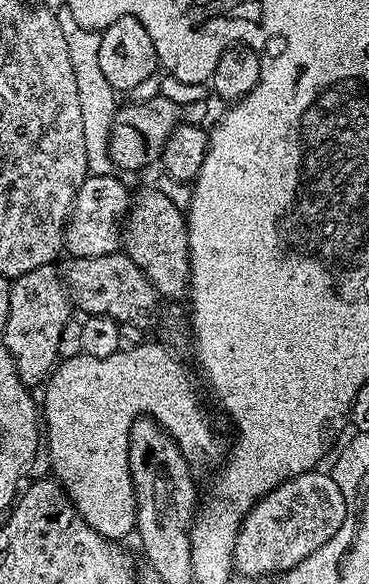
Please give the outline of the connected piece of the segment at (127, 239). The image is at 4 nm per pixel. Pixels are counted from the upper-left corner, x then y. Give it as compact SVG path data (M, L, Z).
M157 188L133 195L124 214L124 252L148 276L148 280L166 300L187 297L190 285L190 245L184 210L172 204Z

